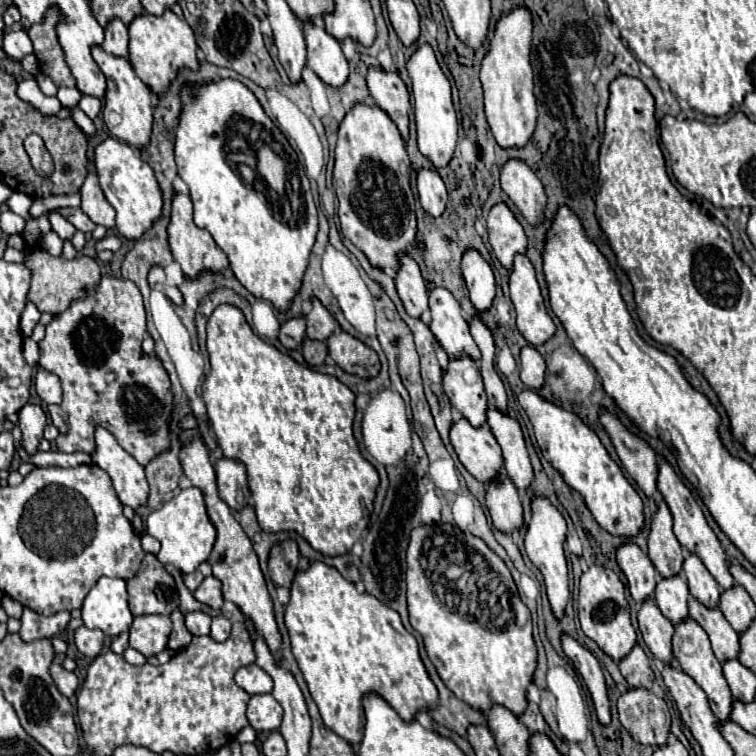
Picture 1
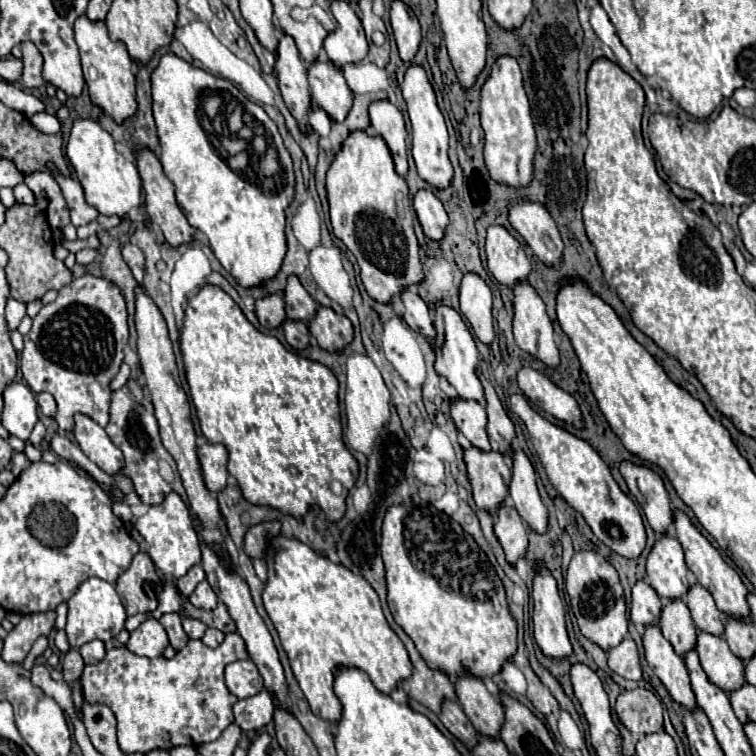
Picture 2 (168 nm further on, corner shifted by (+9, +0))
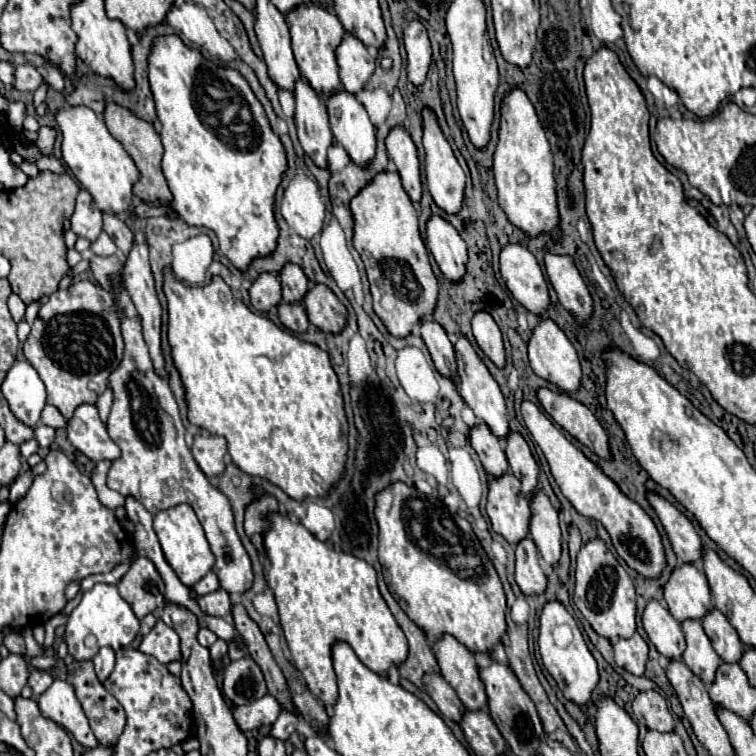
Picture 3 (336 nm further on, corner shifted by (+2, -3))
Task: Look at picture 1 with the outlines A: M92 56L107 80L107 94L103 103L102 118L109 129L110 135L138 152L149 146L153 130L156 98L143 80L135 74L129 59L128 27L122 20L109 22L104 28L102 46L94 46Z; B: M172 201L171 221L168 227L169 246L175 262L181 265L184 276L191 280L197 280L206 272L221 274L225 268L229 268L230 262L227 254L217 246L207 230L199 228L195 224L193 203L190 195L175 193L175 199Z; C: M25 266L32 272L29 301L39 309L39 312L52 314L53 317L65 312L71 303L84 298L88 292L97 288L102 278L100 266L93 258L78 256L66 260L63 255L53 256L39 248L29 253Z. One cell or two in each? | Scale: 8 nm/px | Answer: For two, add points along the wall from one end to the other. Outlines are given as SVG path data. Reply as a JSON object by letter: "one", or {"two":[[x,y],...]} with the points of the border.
{"A":{"two":[[102,46],[106,52],[112,55],[128,58]]},"B":"one","C":"one"}

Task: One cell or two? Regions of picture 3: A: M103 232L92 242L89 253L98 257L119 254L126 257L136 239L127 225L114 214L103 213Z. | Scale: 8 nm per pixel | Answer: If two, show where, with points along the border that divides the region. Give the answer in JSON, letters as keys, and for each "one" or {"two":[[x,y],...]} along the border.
{"A":{"two":[[103,230],[113,241],[119,252]]}}

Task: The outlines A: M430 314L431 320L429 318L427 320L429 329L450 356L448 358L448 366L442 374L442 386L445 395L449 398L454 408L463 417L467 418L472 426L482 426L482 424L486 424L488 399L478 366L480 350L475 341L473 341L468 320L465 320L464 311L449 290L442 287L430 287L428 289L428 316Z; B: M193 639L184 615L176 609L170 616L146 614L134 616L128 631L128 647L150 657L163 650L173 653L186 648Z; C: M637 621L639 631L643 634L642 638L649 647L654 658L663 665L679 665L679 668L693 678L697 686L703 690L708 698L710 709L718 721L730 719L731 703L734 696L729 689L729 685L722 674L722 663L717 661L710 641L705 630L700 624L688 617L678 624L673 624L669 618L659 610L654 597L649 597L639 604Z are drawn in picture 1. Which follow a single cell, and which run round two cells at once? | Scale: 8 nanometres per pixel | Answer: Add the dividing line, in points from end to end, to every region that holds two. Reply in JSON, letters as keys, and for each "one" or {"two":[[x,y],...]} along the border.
{"A":{"two":[[450,357],[468,355],[477,361]]},"B":{"two":[[170,616],[171,628],[165,643],[167,648]]},"C":{"two":[[674,624],[671,650],[673,661],[676,664]]}}

